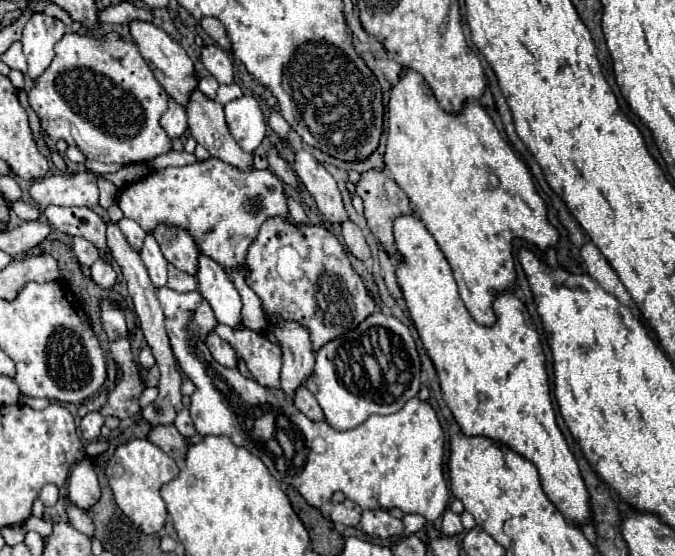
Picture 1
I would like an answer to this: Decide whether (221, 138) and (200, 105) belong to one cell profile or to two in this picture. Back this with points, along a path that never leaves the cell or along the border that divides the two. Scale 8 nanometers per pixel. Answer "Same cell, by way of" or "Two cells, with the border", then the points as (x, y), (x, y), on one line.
Same cell, by way of (217, 119)

